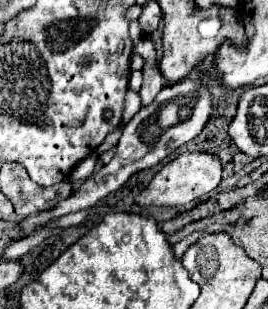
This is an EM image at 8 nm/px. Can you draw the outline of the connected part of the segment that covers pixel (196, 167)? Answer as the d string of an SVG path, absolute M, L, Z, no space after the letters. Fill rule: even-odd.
M186 152L168 162L148 184L148 188L136 198L140 206L180 206L190 200L196 200L208 192L212 192L222 180L222 162L216 154L208 152Z

